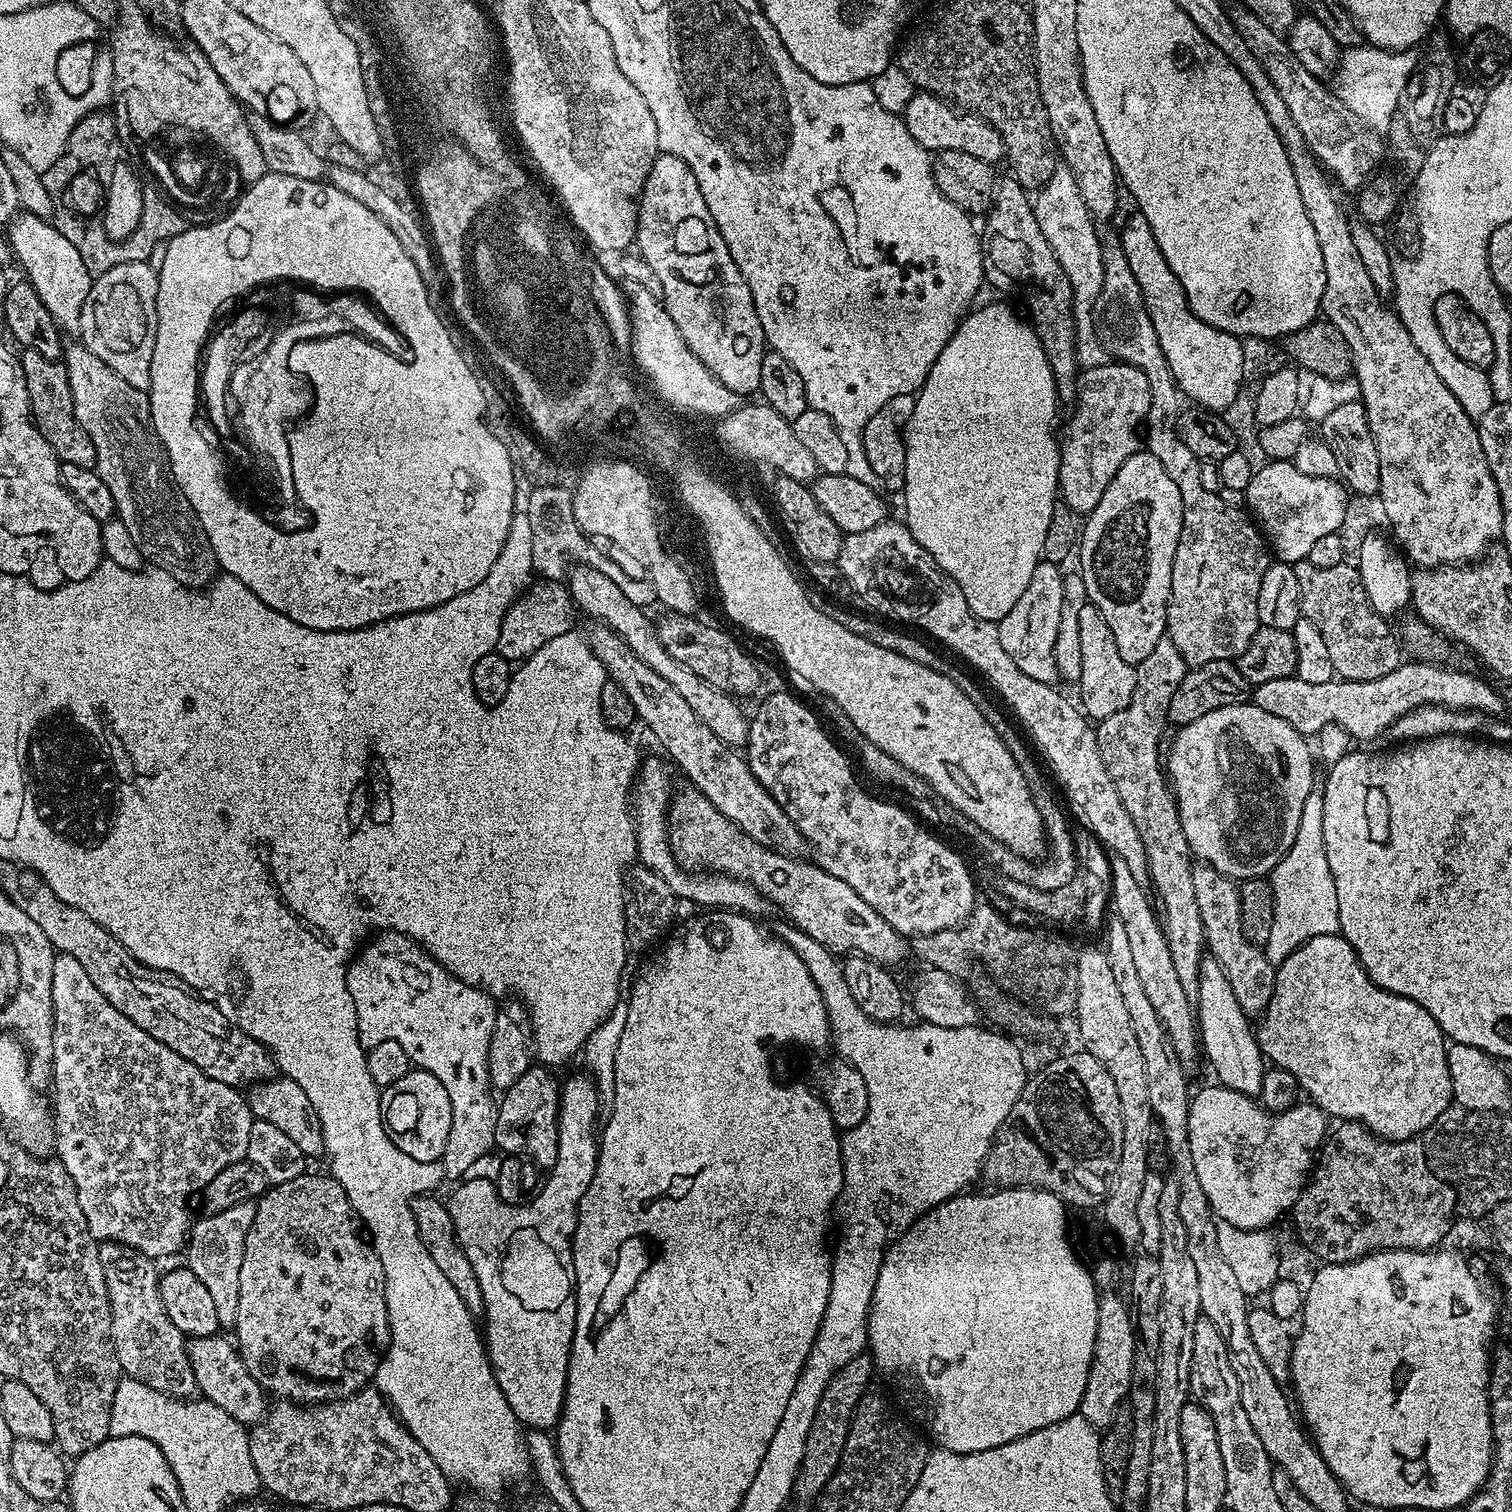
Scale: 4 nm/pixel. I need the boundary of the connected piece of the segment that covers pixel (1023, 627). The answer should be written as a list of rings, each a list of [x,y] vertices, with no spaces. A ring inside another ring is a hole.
[[[1041,559],[1034,566],[1034,575],[1030,577],[1022,598],[1014,602],[1014,610],[998,621],[998,638],[1002,642],[1002,650],[1014,658],[1014,666],[1022,670],[1022,674],[1030,674],[1030,678],[1038,678],[1038,682],[1055,685],[1058,680],[1056,663],[1054,662],[1054,642],[1058,642],[1058,622],[1062,622],[1062,586],[1064,585],[1064,572],[1061,565]]]

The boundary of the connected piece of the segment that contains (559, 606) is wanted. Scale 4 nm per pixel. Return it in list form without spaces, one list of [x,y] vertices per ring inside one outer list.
[[[536,580],[521,593],[503,616],[495,651],[513,662],[522,662],[551,639],[571,631],[574,605],[567,585],[560,580]]]

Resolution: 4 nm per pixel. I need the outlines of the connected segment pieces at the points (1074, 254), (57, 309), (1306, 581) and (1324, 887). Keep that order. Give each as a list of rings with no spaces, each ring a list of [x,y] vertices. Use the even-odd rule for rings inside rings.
[[[1058,166],[1043,188],[1035,193],[1034,207],[1042,234],[1046,234],[1062,270],[1066,270],[1070,278],[1072,313],[1076,319],[1076,356],[1080,359],[1081,369],[1109,363],[1109,354],[1096,332],[1096,321],[1092,319],[1092,308],[1104,281],[1100,232],[1090,210],[1086,210],[1086,202],[1082,202],[1074,174],[1067,166]]]
[[[21,211],[7,225],[6,239],[11,251],[20,259],[24,267],[27,283],[32,285],[33,290],[42,298],[42,306],[50,310],[54,322],[65,333],[79,333],[80,319],[82,318],[82,306],[86,302],[86,294],[90,294],[93,273],[86,270],[86,262],[74,250],[73,244],[56,229],[55,224],[48,220],[38,218],[34,214]]]
[[[1304,559],[1295,565],[1300,587],[1303,619],[1318,626],[1326,642],[1330,662],[1341,680],[1386,678],[1402,663],[1402,644],[1385,617],[1379,616],[1364,596],[1359,567],[1345,562],[1338,566],[1314,566]]]
[[[1313,775],[1312,789],[1302,806],[1302,819],[1298,821],[1298,834],[1294,846],[1270,873],[1273,892],[1273,925],[1270,938],[1263,946],[1264,956],[1274,966],[1279,966],[1298,946],[1310,938],[1334,936],[1340,931],[1338,922],[1338,890],[1334,890],[1334,874],[1326,862],[1326,841],[1322,835],[1324,801],[1324,776]]]

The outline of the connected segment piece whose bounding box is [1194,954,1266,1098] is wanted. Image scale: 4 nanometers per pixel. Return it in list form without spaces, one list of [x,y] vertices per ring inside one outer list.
[[[1210,954],[1205,955],[1204,961],[1200,963],[1198,994],[1194,1000],[1197,1004],[1202,1056],[1205,1061],[1208,1059],[1209,1066],[1216,1071],[1216,1076],[1220,1079],[1217,1081],[1243,1096],[1259,1097],[1266,1071],[1266,1057],[1260,1050],[1260,1043],[1256,1041],[1249,1016],[1244,1013],[1242,1006],[1238,1006],[1238,998],[1234,998],[1234,990],[1230,990],[1226,974],[1222,974],[1222,966],[1218,966]]]

